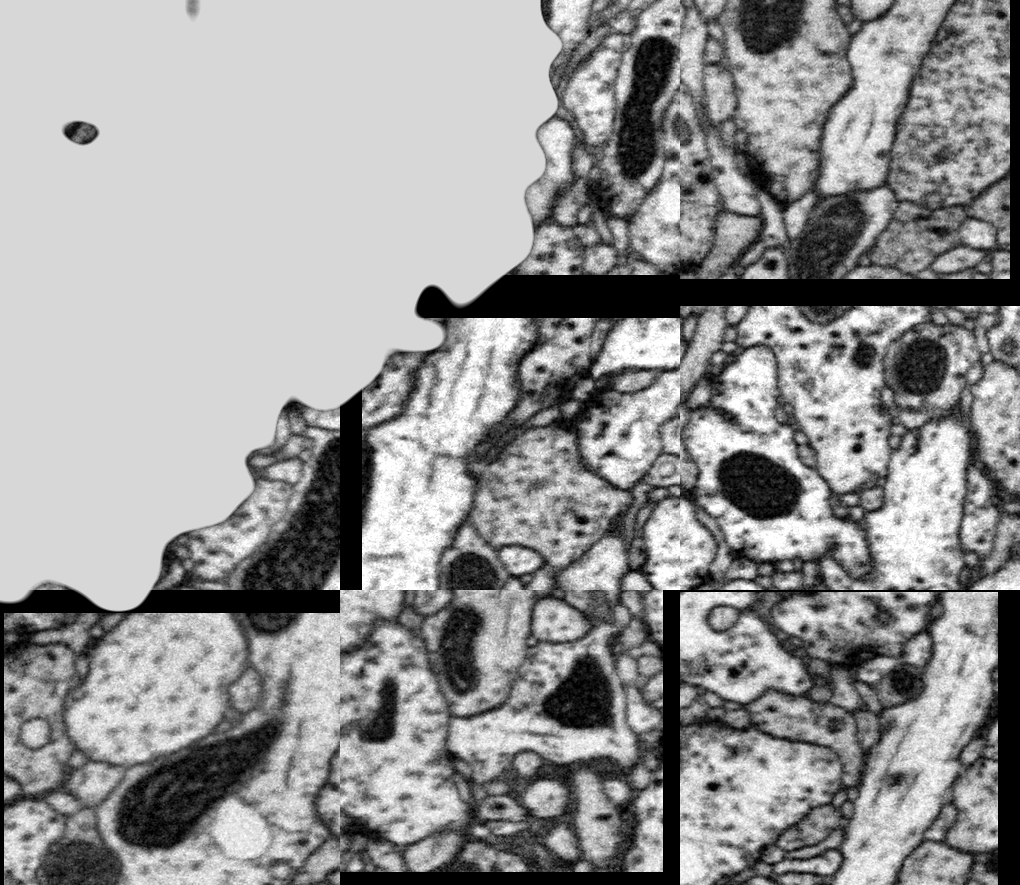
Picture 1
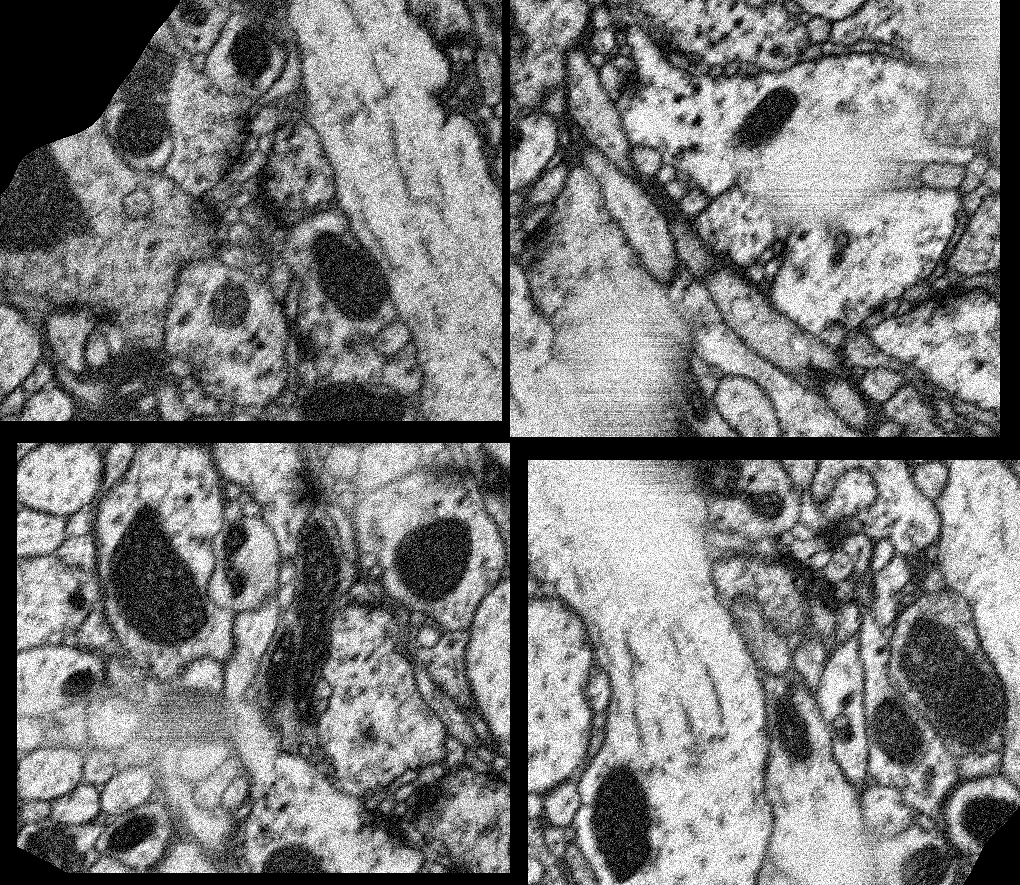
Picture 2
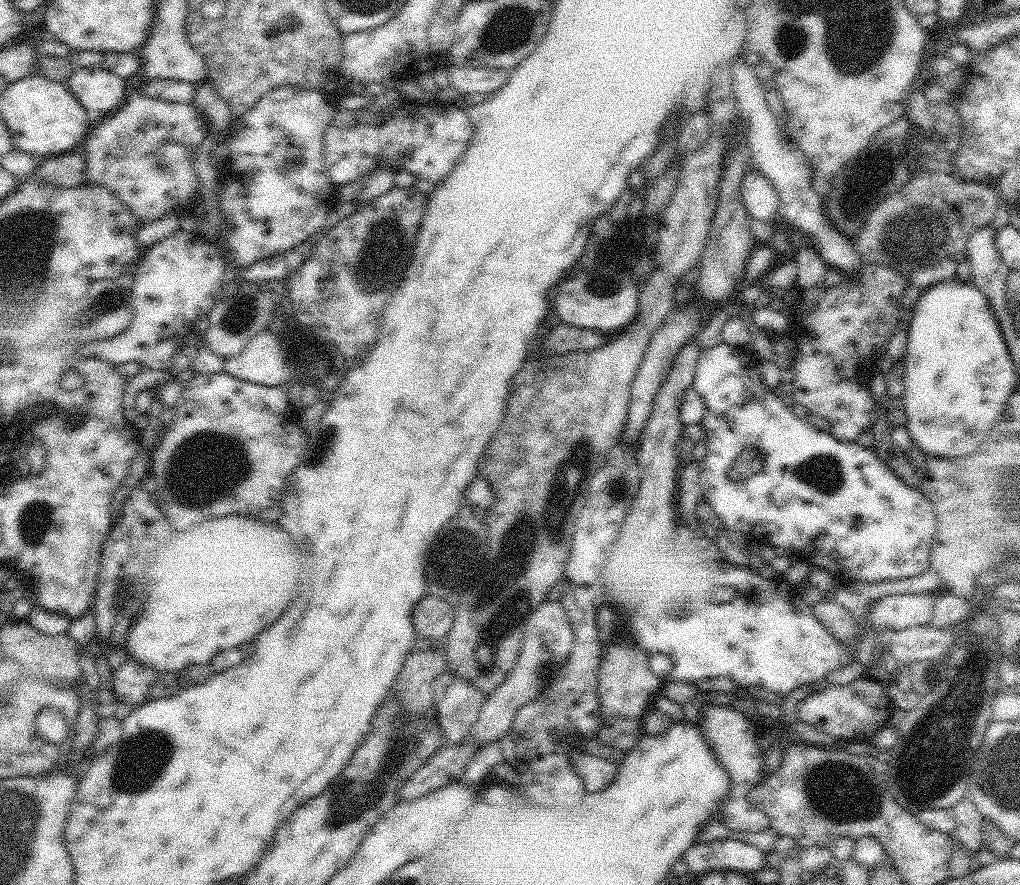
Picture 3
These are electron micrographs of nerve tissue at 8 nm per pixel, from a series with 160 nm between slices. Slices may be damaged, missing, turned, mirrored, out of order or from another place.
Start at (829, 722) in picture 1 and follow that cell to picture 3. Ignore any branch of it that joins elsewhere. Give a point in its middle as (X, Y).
(854, 712)

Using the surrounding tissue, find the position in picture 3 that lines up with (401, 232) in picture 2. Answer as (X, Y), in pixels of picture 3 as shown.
(451, 257)

